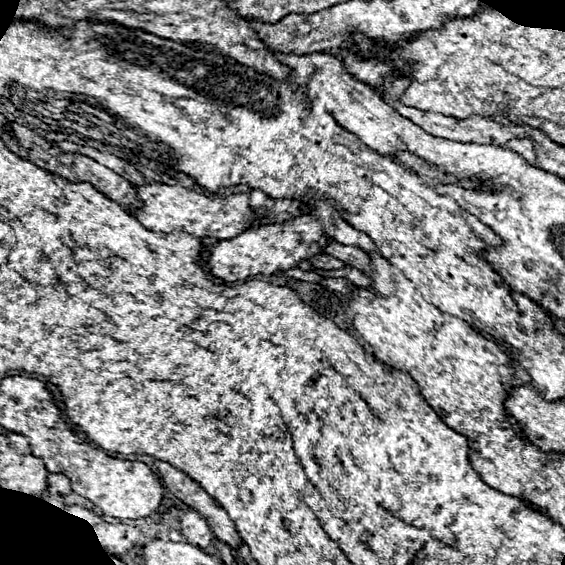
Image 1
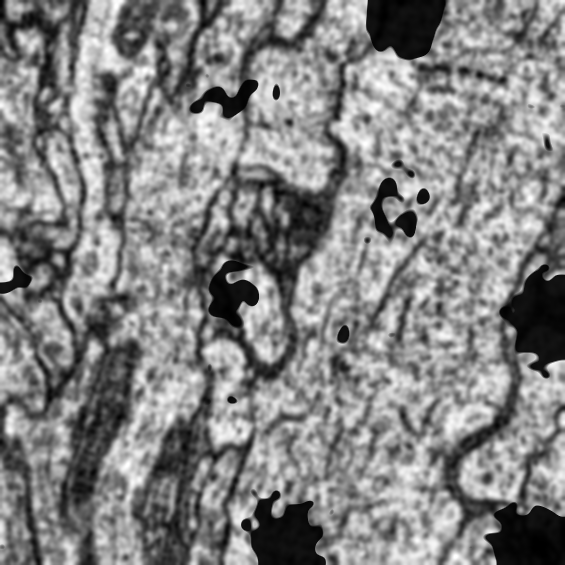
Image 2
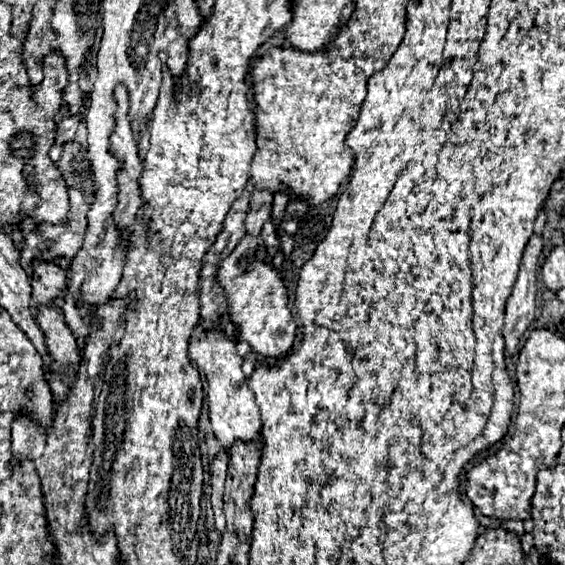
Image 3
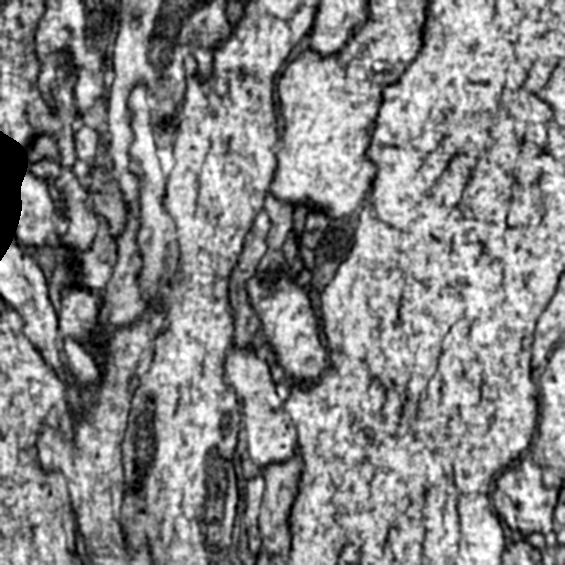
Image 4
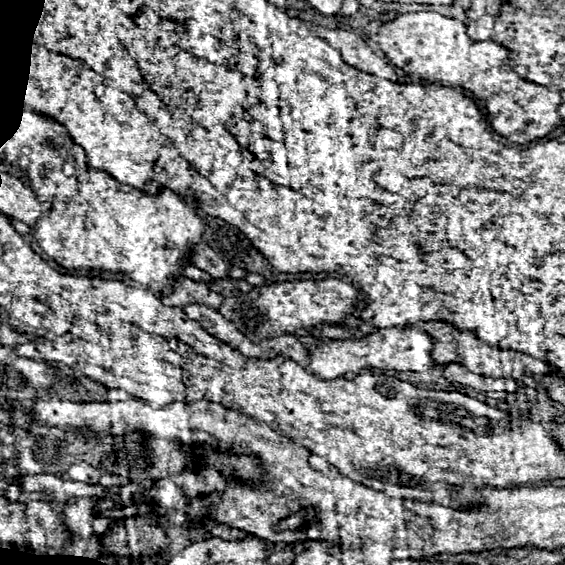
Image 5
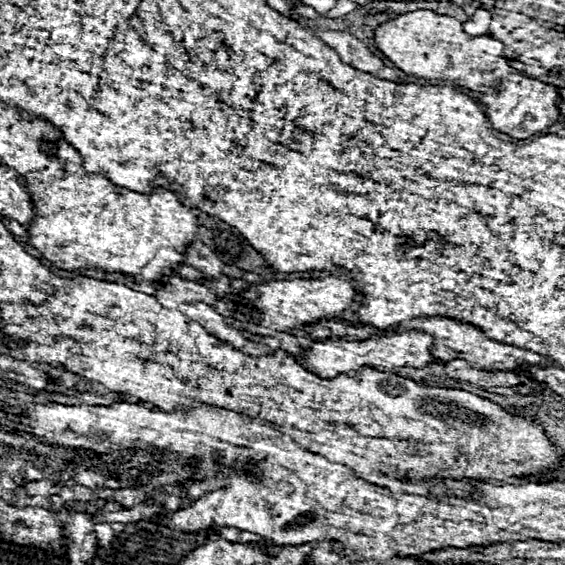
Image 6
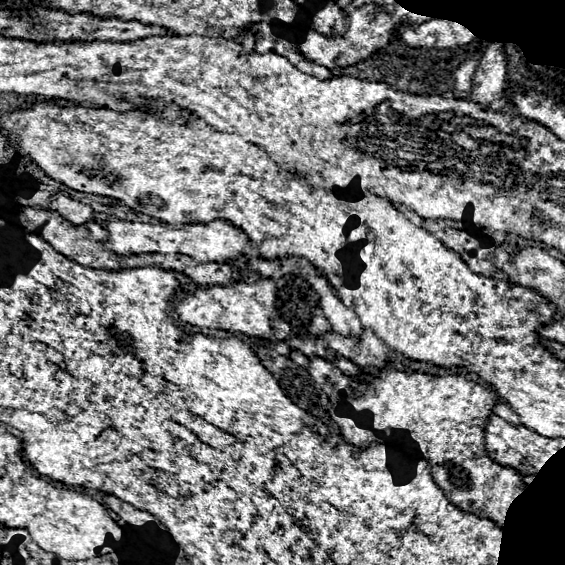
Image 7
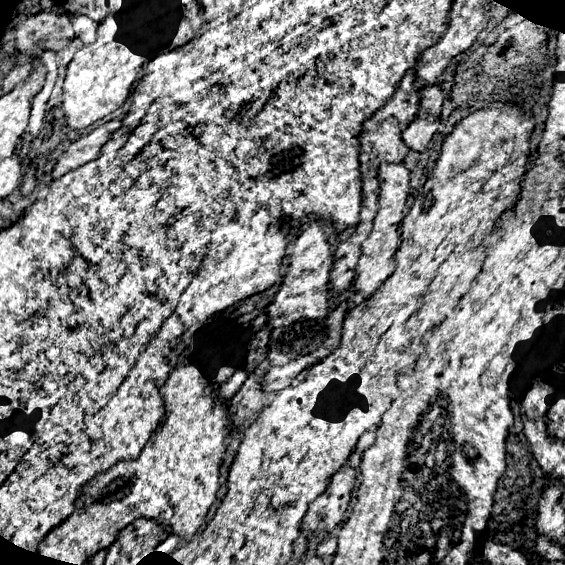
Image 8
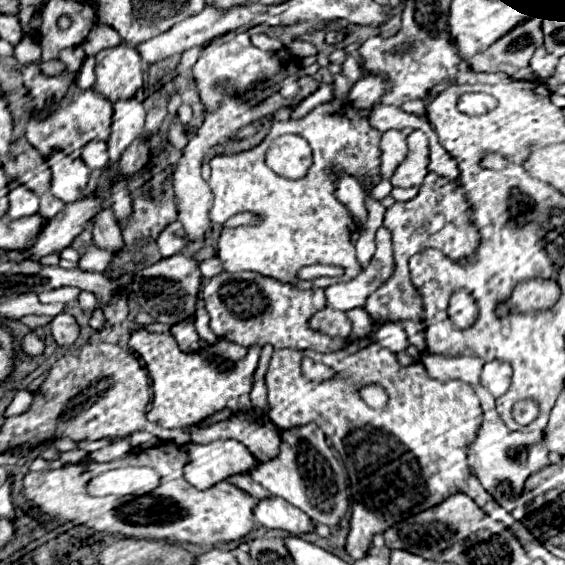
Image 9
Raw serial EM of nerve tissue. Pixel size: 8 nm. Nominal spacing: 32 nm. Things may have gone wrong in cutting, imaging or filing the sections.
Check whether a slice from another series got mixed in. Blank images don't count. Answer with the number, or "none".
9

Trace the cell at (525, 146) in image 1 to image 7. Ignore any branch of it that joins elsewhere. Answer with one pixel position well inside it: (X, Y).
(462, 140)

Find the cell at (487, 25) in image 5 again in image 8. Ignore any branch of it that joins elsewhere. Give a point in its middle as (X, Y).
(86, 28)

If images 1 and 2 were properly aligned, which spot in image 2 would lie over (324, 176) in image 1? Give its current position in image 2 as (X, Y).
(168, 268)

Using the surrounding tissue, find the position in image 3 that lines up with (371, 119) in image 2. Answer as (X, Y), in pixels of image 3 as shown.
(385, 124)

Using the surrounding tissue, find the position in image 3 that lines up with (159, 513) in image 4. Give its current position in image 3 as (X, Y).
(127, 490)

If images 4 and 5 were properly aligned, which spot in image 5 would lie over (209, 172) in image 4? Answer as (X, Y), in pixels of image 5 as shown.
(137, 356)

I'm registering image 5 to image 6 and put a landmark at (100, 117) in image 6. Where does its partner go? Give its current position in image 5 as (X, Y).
(103, 113)

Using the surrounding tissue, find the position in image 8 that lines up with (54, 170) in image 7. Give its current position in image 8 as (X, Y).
(463, 123)

